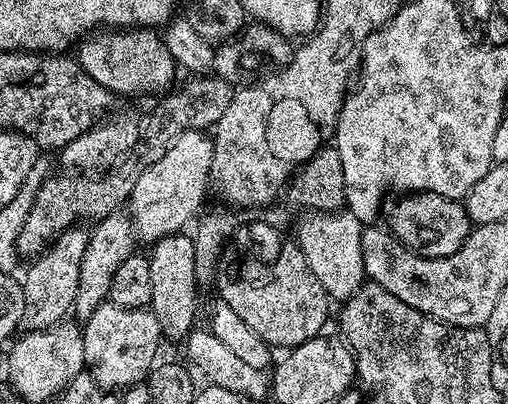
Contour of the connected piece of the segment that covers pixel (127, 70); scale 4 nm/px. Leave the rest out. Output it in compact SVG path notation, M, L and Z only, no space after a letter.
M145 27L107 29L102 33L92 34L78 44L77 58L79 69L89 73L89 77L93 77L99 85L105 85L105 89L109 89L112 96L115 97L119 97L119 95L157 95L156 97L159 97L170 92L177 83L175 80L175 71L177 72L175 59L163 44L162 38L154 30Z

